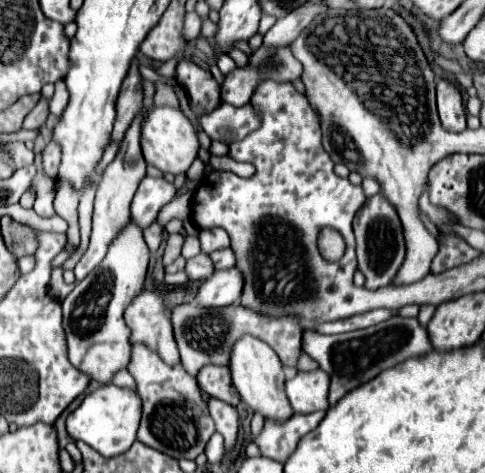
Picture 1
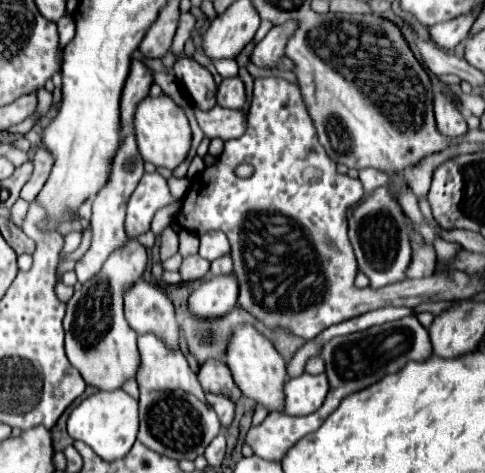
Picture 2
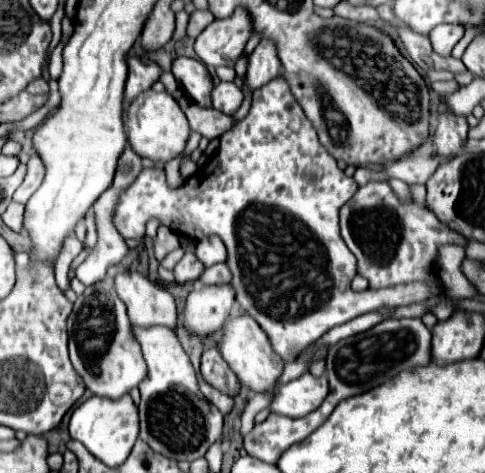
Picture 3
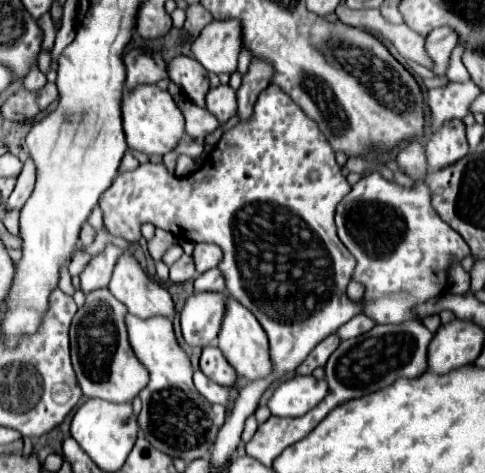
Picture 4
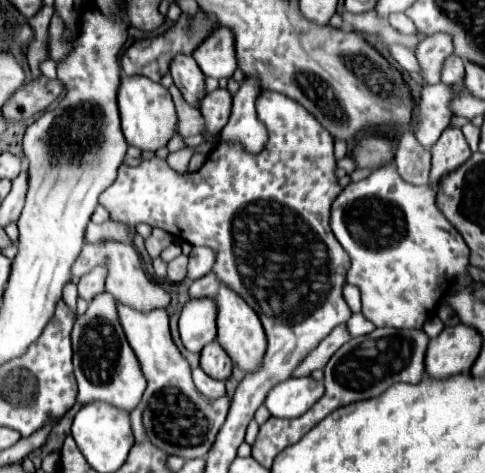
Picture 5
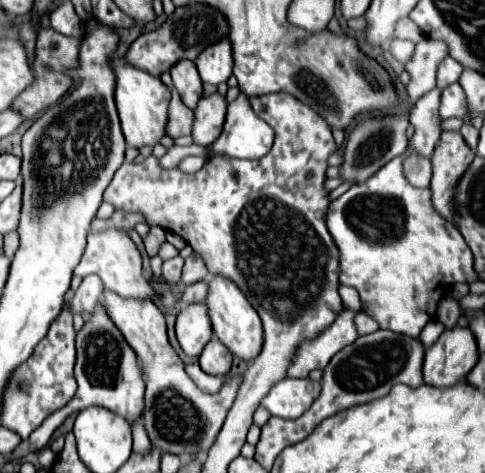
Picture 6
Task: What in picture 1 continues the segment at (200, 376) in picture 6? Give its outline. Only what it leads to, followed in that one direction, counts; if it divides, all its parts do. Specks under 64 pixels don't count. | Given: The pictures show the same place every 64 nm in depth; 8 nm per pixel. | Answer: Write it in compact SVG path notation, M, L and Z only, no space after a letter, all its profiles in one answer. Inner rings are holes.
M210 398L208 408L210 408L210 418L214 420L216 432L224 436L224 454L228 454L234 448L238 438L238 412L234 406L216 398Z

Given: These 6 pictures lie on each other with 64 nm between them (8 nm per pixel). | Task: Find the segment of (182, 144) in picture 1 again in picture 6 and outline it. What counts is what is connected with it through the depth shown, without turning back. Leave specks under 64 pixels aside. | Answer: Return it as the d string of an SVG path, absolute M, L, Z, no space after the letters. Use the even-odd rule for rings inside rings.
M130 64L116 66L116 108L122 122L122 132L128 146L156 146L164 136L164 128L168 124L168 100L170 90L160 82L160 78L150 76L148 72L140 72Z

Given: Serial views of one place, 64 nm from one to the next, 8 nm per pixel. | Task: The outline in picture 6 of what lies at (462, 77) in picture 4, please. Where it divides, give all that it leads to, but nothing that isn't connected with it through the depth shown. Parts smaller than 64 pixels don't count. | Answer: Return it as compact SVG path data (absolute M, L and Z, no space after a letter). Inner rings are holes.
M446 56L438 66L438 88L446 88L452 82L458 82L462 70L464 66L458 60L452 60L452 56Z

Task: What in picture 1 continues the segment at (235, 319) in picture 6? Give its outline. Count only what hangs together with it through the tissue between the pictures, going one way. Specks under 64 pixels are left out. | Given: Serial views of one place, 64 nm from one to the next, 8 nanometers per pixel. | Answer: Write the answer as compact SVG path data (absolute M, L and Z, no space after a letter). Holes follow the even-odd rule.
M242 336L234 350L232 350L232 358L230 358L230 364L228 364L230 372L232 372L232 384L236 386L240 398L258 414L264 416L264 420L276 420L276 422L282 422L282 420L288 420L294 412L292 412L292 406L288 404L288 398L286 398L286 392L284 392L284 368L276 356L276 352L260 342L258 338L254 336Z

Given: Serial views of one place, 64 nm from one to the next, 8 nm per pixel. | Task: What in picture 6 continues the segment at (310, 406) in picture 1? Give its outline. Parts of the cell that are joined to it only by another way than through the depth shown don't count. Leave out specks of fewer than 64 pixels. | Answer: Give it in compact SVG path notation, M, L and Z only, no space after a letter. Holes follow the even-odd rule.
M284 378L272 386L268 396L262 400L262 406L272 416L298 418L312 406L320 390L320 382L314 382L310 378Z

